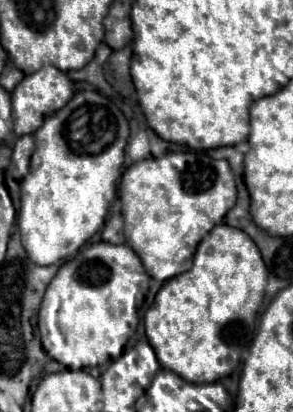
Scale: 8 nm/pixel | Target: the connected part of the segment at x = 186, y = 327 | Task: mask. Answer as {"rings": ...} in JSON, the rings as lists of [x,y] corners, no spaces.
{"rings":[[[225,223],[215,225],[209,235],[199,243],[193,267],[169,279],[157,293],[155,303],[145,313],[147,339],[153,345],[163,369],[169,369],[193,383],[215,383],[227,377],[241,361],[241,349],[249,347],[255,335],[255,319],[263,301],[267,283],[267,267],[253,239]]]}

